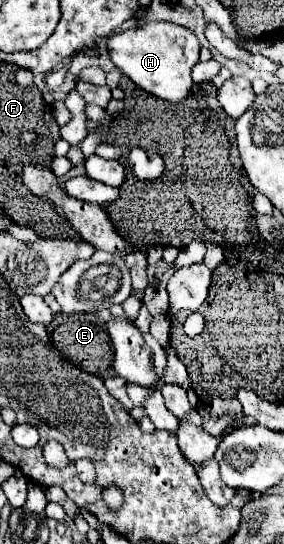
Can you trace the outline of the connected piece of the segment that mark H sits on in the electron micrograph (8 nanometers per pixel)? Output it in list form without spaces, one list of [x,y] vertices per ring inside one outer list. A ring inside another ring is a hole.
[[[152,21],[144,23],[136,29],[128,29],[124,33],[116,33],[108,39],[108,53],[112,63],[128,75],[140,89],[146,93],[170,101],[180,103],[188,97],[194,81],[192,81],[192,65],[198,63],[200,45],[196,35],[180,25]]]

